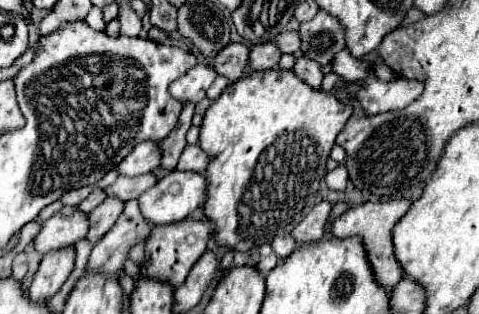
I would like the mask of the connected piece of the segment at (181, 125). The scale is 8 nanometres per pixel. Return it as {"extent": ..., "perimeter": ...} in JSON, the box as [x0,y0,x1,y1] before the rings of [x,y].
{"extent":[158,106,194,172],"perimeter":[[[184,106],[182,112],[180,112],[180,118],[178,118],[176,128],[162,142],[158,142],[160,152],[162,152],[160,168],[164,168],[168,172],[172,172],[176,168],[178,158],[180,158],[182,150],[186,148],[186,132],[190,128],[192,114],[194,114],[194,106]]]}

